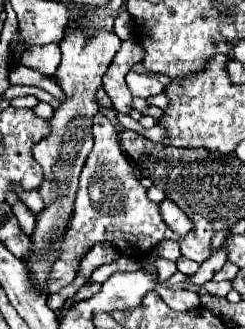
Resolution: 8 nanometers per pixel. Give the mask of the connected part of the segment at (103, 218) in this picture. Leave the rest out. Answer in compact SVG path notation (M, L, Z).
M98 113L94 119L94 149L88 155L86 165L80 173L74 215L70 221L70 229L62 237L60 255L52 263L52 271L48 275L48 291L56 293L68 283L72 283L78 273L78 261L96 243L108 241L116 245L122 251L122 255L138 257L140 253L152 251L156 243L164 239L180 241L182 237L164 225L158 213L158 205L146 197L146 189L140 185L140 179L136 177L132 163L120 149L118 131L104 113Z

